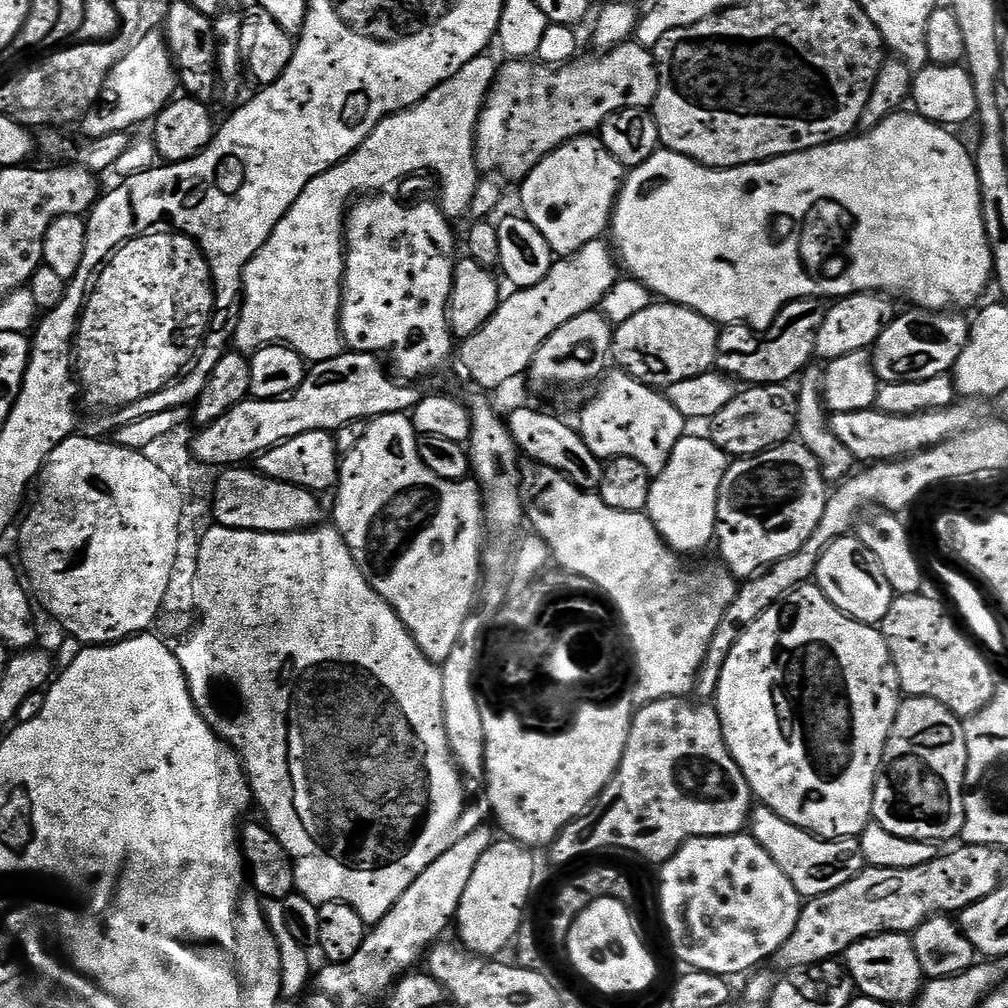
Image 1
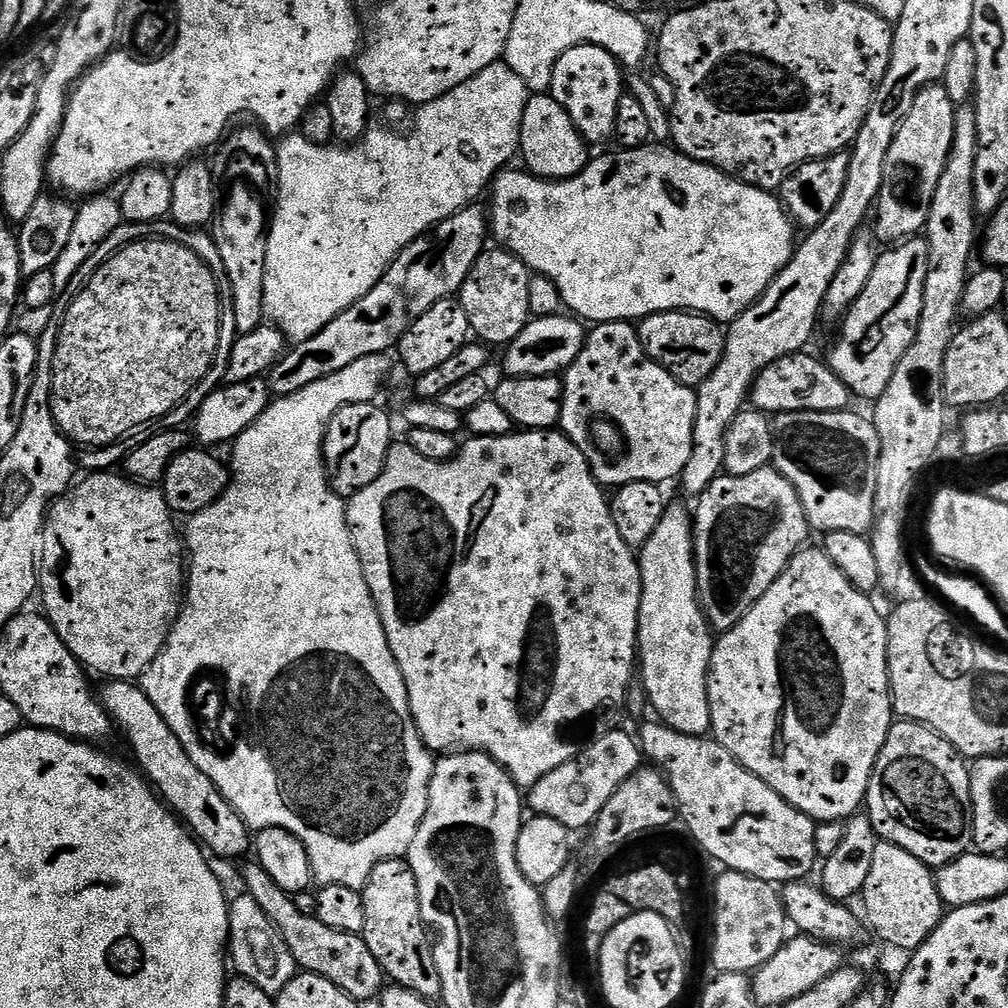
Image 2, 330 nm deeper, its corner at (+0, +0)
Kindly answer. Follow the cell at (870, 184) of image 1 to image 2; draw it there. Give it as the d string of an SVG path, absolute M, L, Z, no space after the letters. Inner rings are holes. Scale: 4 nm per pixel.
M645 146L615 150L609 156L589 159L588 164L574 178L569 180L542 180L527 170L512 172L505 170L490 185L492 208L490 207L490 232L499 247L508 249L533 273L548 276L564 299L564 308L581 321L603 322L606 320L627 320L639 322L655 312L698 312L710 316L717 322L731 322L741 316L748 307L770 286L770 282L792 261L794 251L794 225L788 219L784 205L771 191L755 188L727 176L717 168L691 160L672 146Z

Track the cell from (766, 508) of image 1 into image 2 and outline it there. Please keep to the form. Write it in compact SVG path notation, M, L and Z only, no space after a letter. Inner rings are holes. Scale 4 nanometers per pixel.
M769 466L754 474L722 474L695 501L694 547L700 605L713 633L729 632L774 586L793 556L809 543L806 510L782 473Z

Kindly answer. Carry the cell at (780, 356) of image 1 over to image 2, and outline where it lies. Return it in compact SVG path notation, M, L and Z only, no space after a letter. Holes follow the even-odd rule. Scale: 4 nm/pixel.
M937 82L926 86L918 94L918 98L914 98L914 107L910 109L910 114L906 114L898 134L894 134L890 154L886 154L886 174L882 190L874 205L874 231L881 245L895 246L923 233L926 218L930 218L930 202L934 202L934 190L938 190L938 178L942 178L942 170L946 170L946 162L950 158L957 107L954 102L950 102L950 94L946 94L943 83Z

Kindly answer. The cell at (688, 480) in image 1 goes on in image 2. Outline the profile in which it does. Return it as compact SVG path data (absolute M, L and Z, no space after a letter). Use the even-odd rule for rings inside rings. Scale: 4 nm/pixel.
M669 503L662 514L662 522L654 534L638 549L642 602L638 610L638 680L650 708L663 723L687 736L707 737L712 731L710 702L708 701L708 671L712 657L714 633L700 605L700 591L696 581L696 550L694 520L680 504Z

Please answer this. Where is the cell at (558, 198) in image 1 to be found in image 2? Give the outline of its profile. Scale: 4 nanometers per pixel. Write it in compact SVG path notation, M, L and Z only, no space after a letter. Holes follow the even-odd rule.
M532 94L526 102L526 110L522 114L522 130L520 131L519 159L524 159L523 167L534 176L542 180L569 180L577 176L588 164L590 159L590 145L584 141L578 126L570 122L570 114L558 106L558 102L551 94Z

